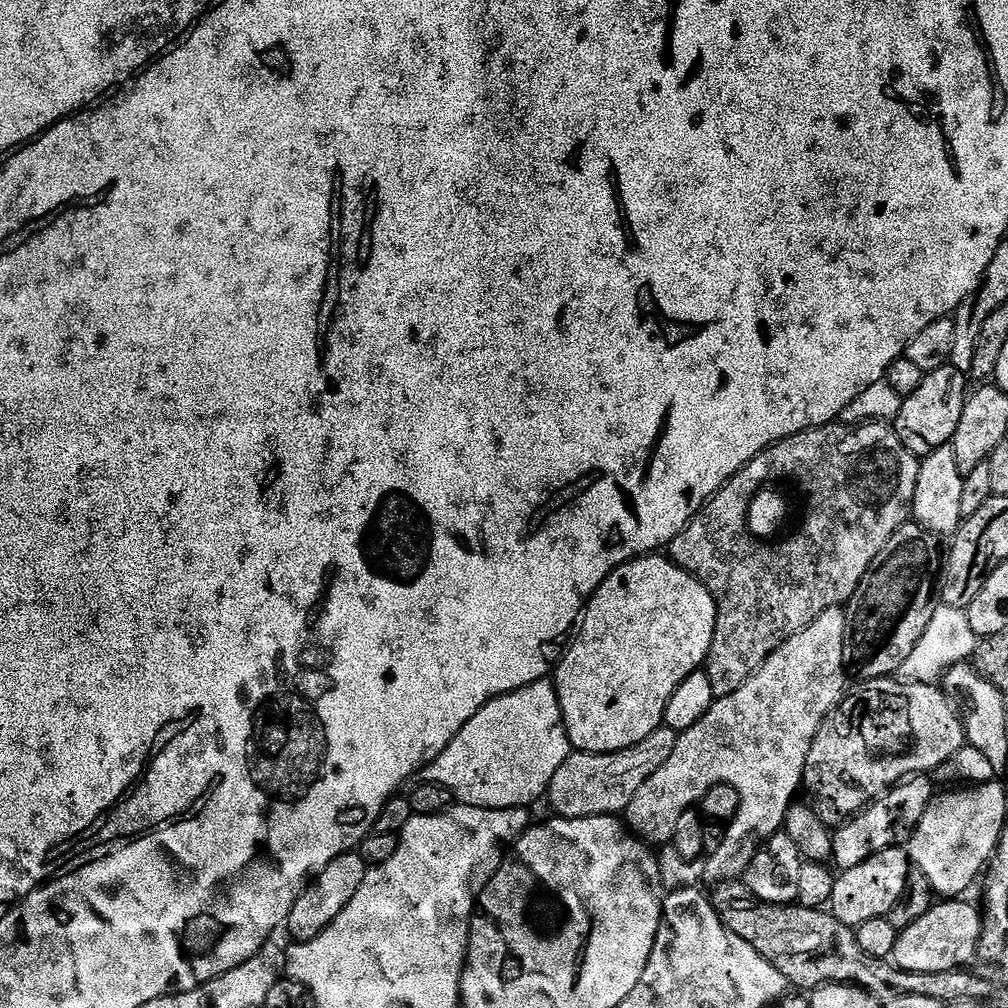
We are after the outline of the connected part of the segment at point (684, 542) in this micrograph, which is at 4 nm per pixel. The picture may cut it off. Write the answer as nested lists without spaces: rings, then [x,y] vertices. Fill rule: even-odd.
[[[833,422],[825,424],[823,428],[808,428],[805,432],[794,434],[790,438],[780,440],[771,448],[762,450],[738,474],[731,478],[718,489],[714,495],[704,503],[703,509],[696,513],[687,528],[684,528],[677,536],[672,539],[670,545],[670,558],[682,570],[686,570],[702,586],[710,590],[710,594],[716,603],[716,629],[714,630],[714,642],[710,642],[708,659],[706,661],[706,671],[710,678],[710,686],[714,686],[716,697],[729,696],[734,694],[748,679],[758,671],[761,666],[767,662],[771,652],[777,652],[794,634],[806,630],[818,619],[826,610],[839,608],[847,605],[852,599],[852,595],[858,590],[866,570],[870,570],[870,562],[882,554],[882,546],[890,542],[890,538],[904,524],[909,523],[912,516],[912,503],[914,502],[914,490],[918,482],[918,470],[920,469],[920,460],[910,451],[898,438],[895,427],[889,426],[884,422],[865,422],[855,426]],[[771,480],[785,480],[788,484],[793,484],[800,491],[800,496],[804,499],[804,525],[797,530],[793,536],[785,538],[781,544],[772,544],[776,542],[765,542],[757,538],[748,531],[748,511],[750,502],[761,492],[767,489]]]

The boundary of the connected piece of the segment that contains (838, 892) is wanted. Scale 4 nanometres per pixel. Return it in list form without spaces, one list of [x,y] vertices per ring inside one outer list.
[[[897,846],[874,854],[862,862],[862,866],[854,866],[854,870],[840,872],[834,882],[830,905],[832,916],[851,928],[862,926],[862,922],[870,922],[870,918],[887,917],[894,910],[898,898],[902,898],[909,871],[908,853],[903,847]]]

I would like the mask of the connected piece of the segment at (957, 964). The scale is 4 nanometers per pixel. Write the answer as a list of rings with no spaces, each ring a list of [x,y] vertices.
[[[948,898],[943,902],[933,904],[932,909],[914,926],[899,933],[891,959],[902,970],[915,972],[937,972],[938,970],[954,970],[968,968],[971,960],[978,956],[978,942],[982,930],[981,909],[967,904],[964,898]]]

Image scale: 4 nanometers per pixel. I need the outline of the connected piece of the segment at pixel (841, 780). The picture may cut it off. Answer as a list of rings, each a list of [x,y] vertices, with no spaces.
[[[885,678],[863,681],[857,688],[860,688],[857,692],[849,691],[822,722],[806,758],[803,791],[808,791],[807,799],[829,826],[839,826],[851,820],[901,780],[917,774],[935,773],[966,744],[957,705],[949,700],[943,687]]]

